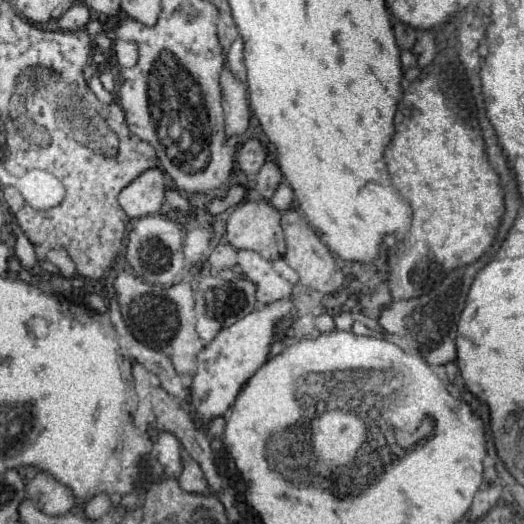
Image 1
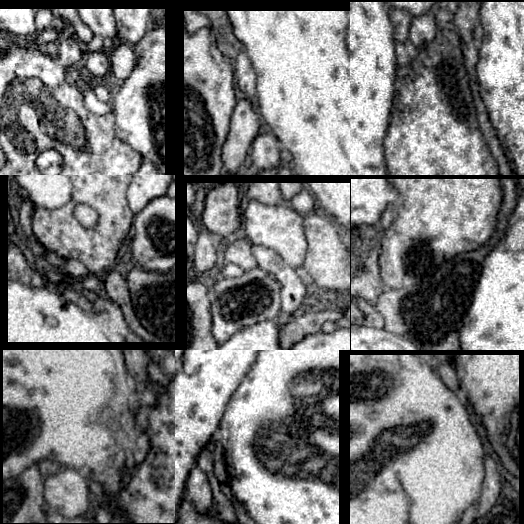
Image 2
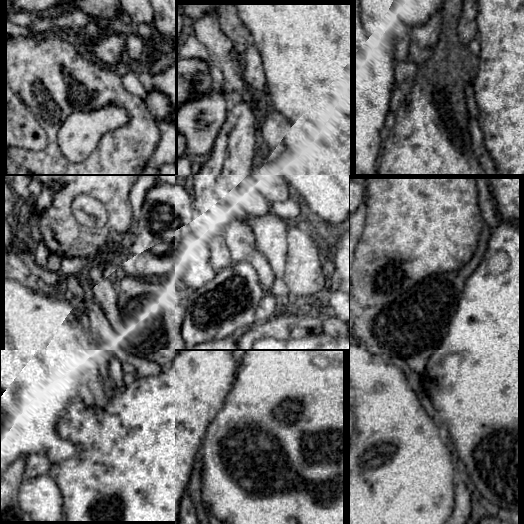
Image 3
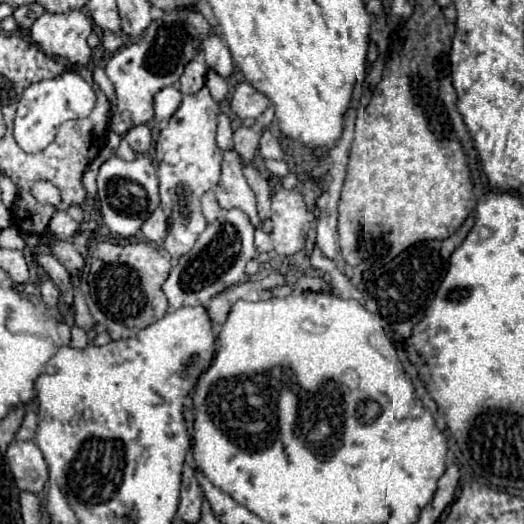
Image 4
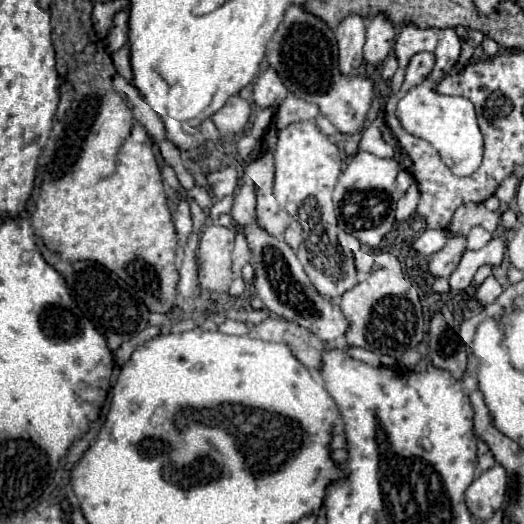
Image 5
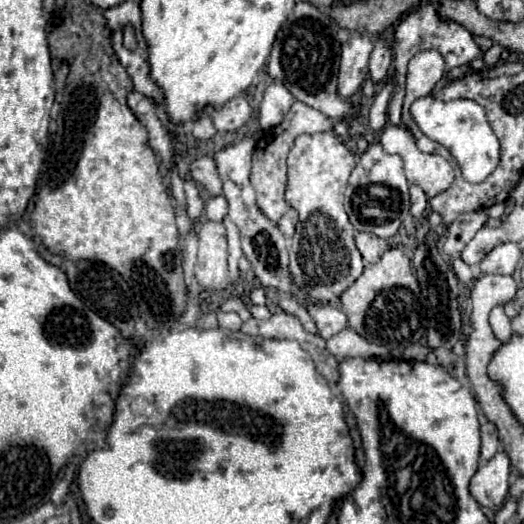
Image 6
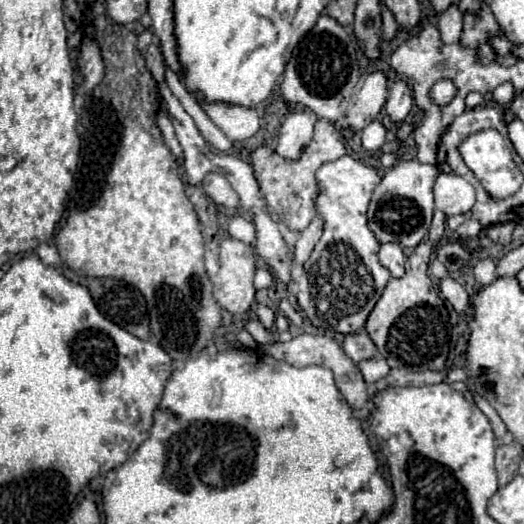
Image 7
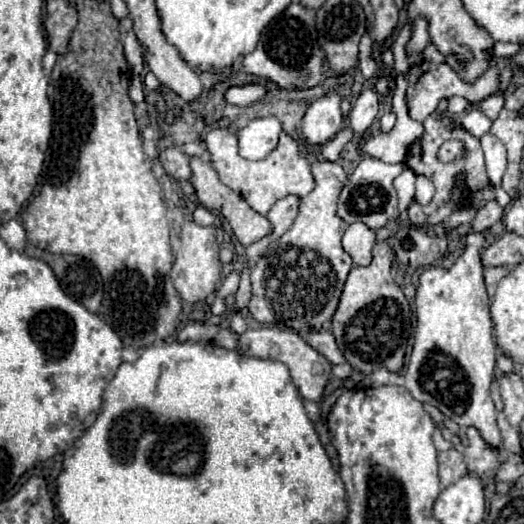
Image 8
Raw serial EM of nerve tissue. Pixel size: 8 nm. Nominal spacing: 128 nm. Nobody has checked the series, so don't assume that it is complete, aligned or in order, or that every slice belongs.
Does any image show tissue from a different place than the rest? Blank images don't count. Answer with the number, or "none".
none

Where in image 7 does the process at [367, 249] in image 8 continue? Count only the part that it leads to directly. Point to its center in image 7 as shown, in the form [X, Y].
[393, 256]

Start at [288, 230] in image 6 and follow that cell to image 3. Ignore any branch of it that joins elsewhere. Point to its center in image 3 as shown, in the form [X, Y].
[220, 256]

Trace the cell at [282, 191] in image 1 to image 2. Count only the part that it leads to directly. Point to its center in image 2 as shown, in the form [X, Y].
[303, 202]

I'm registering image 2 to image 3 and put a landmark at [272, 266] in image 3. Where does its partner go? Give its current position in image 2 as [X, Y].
[297, 258]

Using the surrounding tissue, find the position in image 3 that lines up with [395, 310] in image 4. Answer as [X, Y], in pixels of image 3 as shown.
[402, 340]

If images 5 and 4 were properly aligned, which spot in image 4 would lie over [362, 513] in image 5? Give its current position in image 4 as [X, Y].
[148, 479]

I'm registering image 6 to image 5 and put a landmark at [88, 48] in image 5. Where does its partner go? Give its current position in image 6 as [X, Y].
[95, 58]

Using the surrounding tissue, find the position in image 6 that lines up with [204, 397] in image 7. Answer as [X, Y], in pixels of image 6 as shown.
[185, 378]

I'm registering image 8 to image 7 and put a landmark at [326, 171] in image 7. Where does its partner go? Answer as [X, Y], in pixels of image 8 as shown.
[291, 161]

